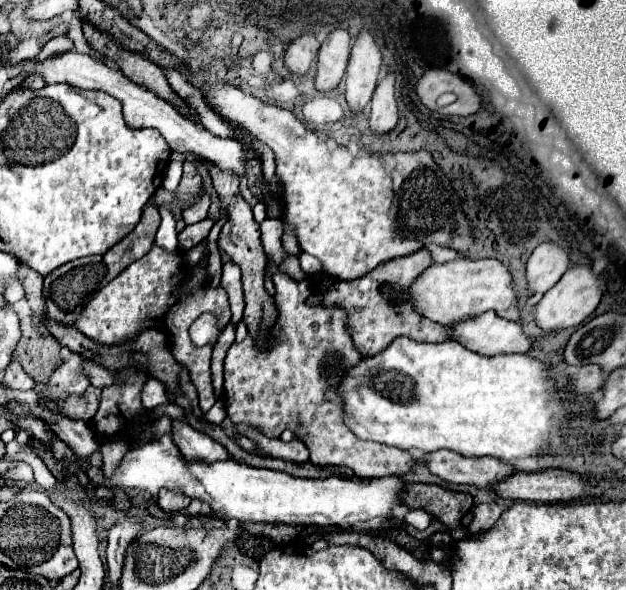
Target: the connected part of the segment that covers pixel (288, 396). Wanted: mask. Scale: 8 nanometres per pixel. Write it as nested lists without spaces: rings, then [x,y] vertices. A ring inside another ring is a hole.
[[[265,219],[261,223],[261,241],[263,241],[263,249],[267,253],[267,267],[265,271],[271,275],[273,287],[277,291],[275,295],[275,303],[279,307],[279,321],[277,325],[271,329],[273,337],[277,339],[277,345],[273,349],[261,349],[259,343],[247,335],[247,339],[243,343],[233,343],[231,349],[227,351],[225,357],[225,407],[227,407],[227,417],[235,423],[235,425],[249,425],[253,429],[263,431],[263,435],[267,437],[279,437],[285,429],[291,429],[293,433],[297,433],[305,445],[309,447],[311,453],[311,463],[325,467],[325,465],[335,465],[335,467],[349,467],[355,477],[367,479],[367,477],[385,477],[385,475],[403,475],[407,471],[413,469],[415,461],[411,459],[409,453],[397,449],[397,447],[389,447],[389,445],[381,445],[381,443],[373,443],[373,441],[359,441],[349,427],[343,421],[343,407],[341,407],[341,399],[337,395],[337,383],[345,377],[343,373],[351,367],[357,365],[357,361],[361,361],[363,357],[357,353],[357,349],[353,347],[353,341],[349,337],[347,331],[347,315],[343,309],[339,307],[309,307],[305,301],[311,295],[311,289],[307,285],[307,281],[293,281],[287,273],[279,271],[281,261],[287,257],[283,245],[281,245],[281,237],[283,237],[283,223],[279,219]]]

